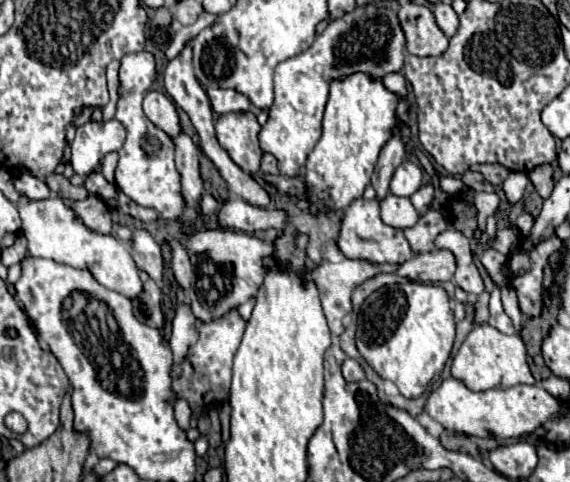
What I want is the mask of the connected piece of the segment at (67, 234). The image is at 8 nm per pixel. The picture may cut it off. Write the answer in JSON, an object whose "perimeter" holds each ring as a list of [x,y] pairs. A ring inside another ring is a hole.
{"perimeter":[[[20,196],[16,202],[22,218],[22,230],[28,238],[28,254],[38,258],[48,258],[60,264],[70,266],[88,266],[94,274],[94,278],[118,294],[124,294],[126,298],[136,298],[142,294],[144,284],[138,276],[138,268],[130,256],[128,246],[114,238],[114,236],[100,236],[84,226],[84,222],[76,216],[76,212],[60,198],[48,198],[48,200],[28,200],[26,196]]]}

